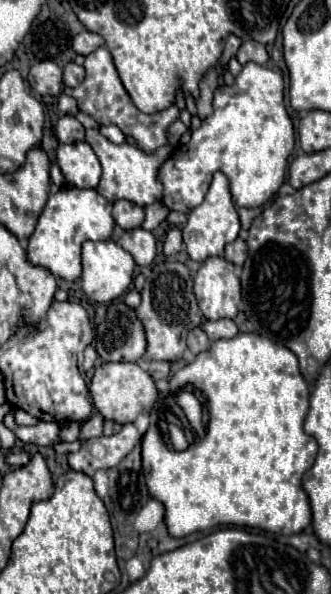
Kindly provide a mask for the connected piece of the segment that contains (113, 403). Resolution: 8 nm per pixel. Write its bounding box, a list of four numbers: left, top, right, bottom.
[89,363,157,425]

